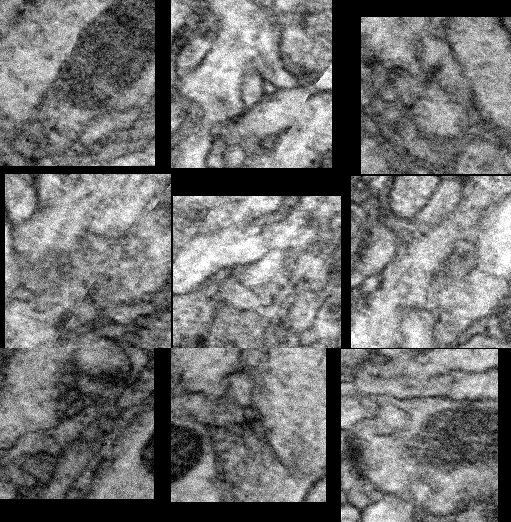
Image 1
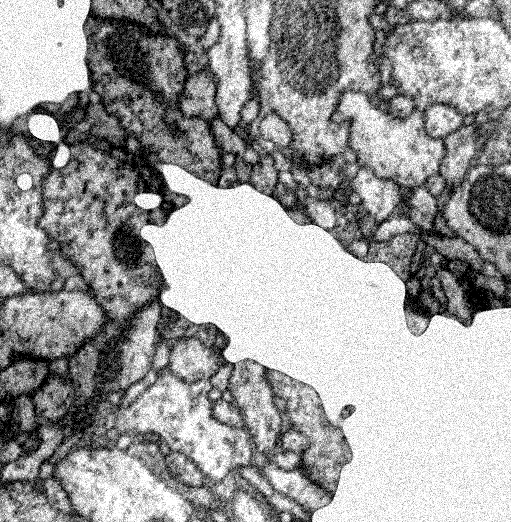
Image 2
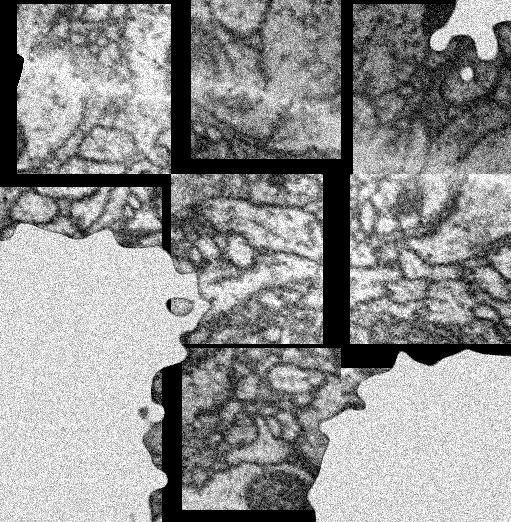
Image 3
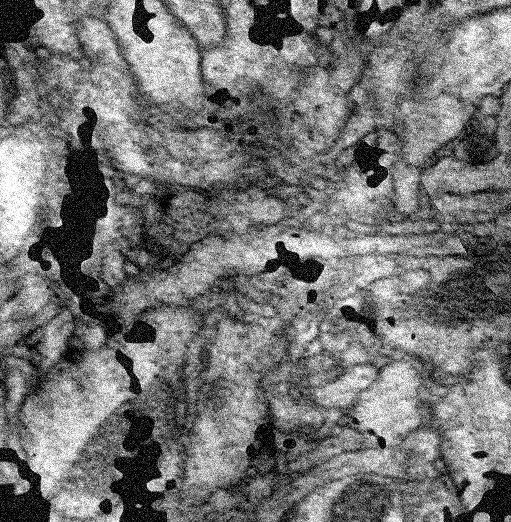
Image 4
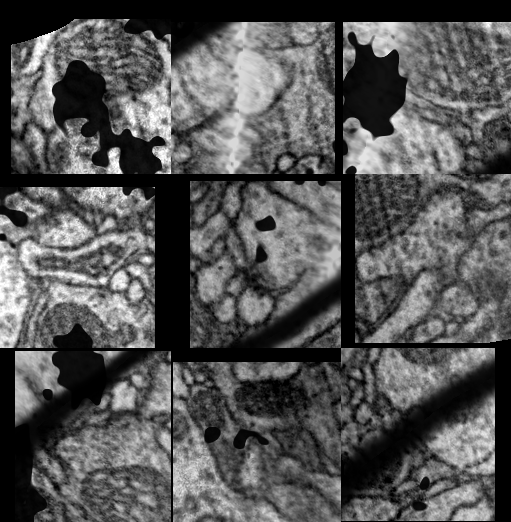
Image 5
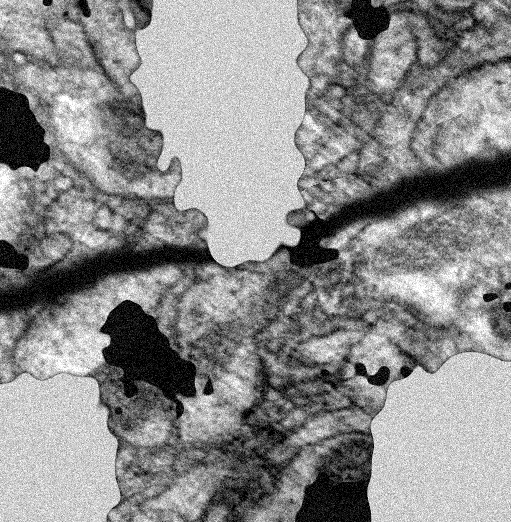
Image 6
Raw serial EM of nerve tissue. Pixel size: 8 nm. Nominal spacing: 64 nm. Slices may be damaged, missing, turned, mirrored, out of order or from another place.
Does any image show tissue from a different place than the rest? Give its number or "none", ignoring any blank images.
5

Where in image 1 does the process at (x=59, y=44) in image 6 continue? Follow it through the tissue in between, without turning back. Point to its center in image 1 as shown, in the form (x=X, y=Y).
(x=436, y=56)

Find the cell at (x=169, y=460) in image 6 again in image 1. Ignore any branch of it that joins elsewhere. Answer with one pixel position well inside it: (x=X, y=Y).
(x=143, y=128)

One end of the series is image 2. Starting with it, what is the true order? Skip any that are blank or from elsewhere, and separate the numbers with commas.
2, 1, 4, 6, 3

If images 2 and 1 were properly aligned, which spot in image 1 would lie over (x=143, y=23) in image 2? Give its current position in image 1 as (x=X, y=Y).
(x=492, y=271)

